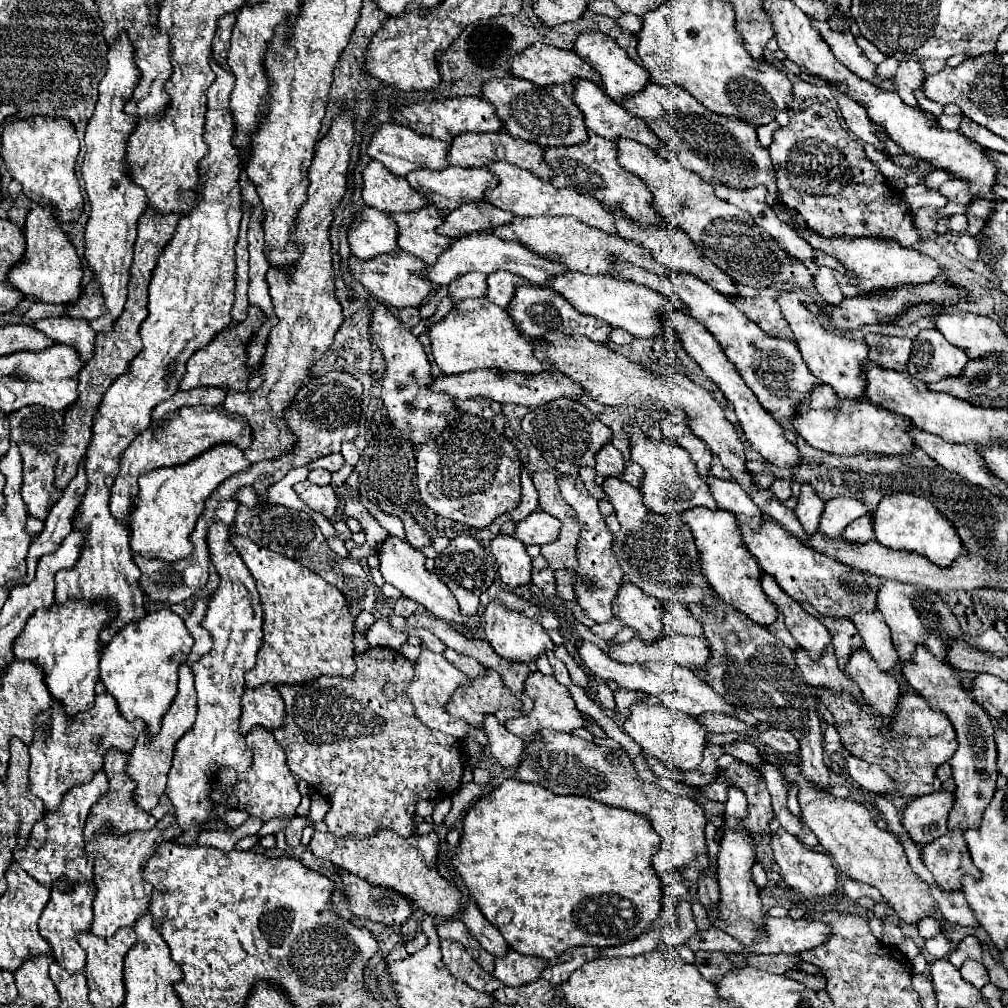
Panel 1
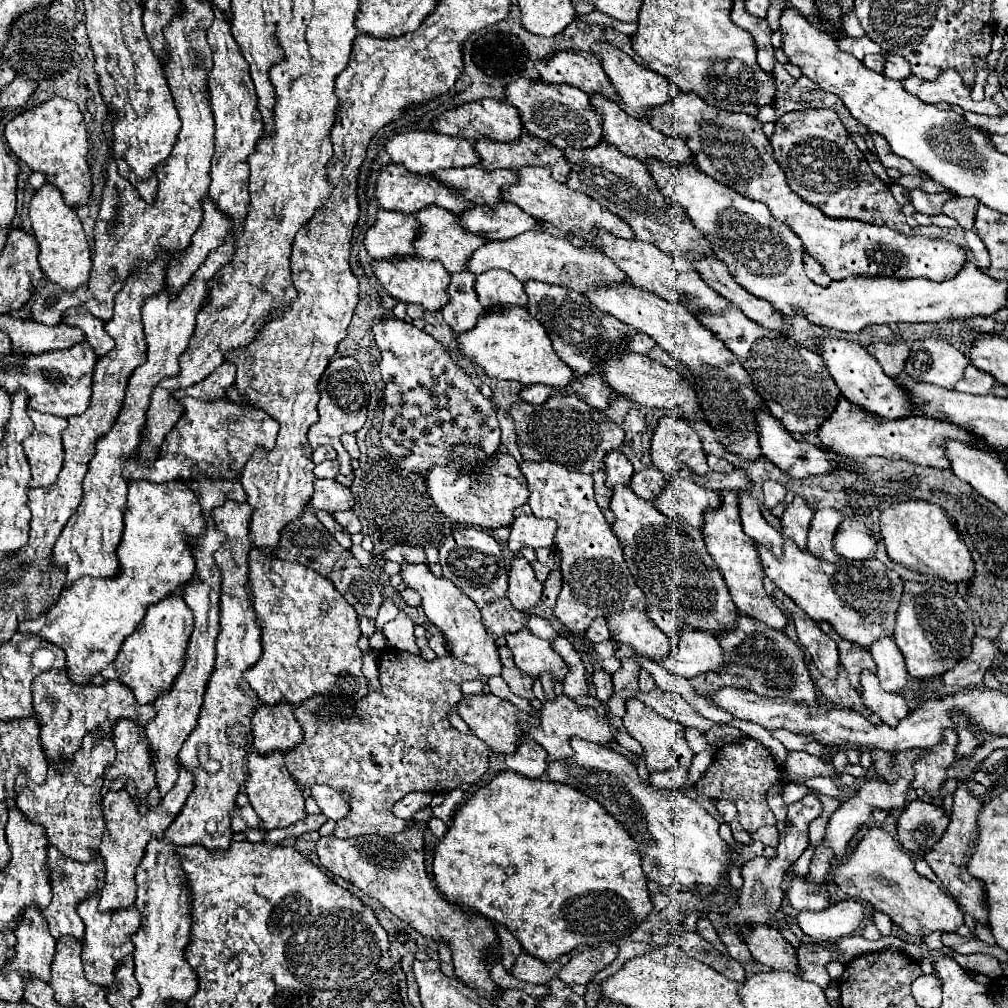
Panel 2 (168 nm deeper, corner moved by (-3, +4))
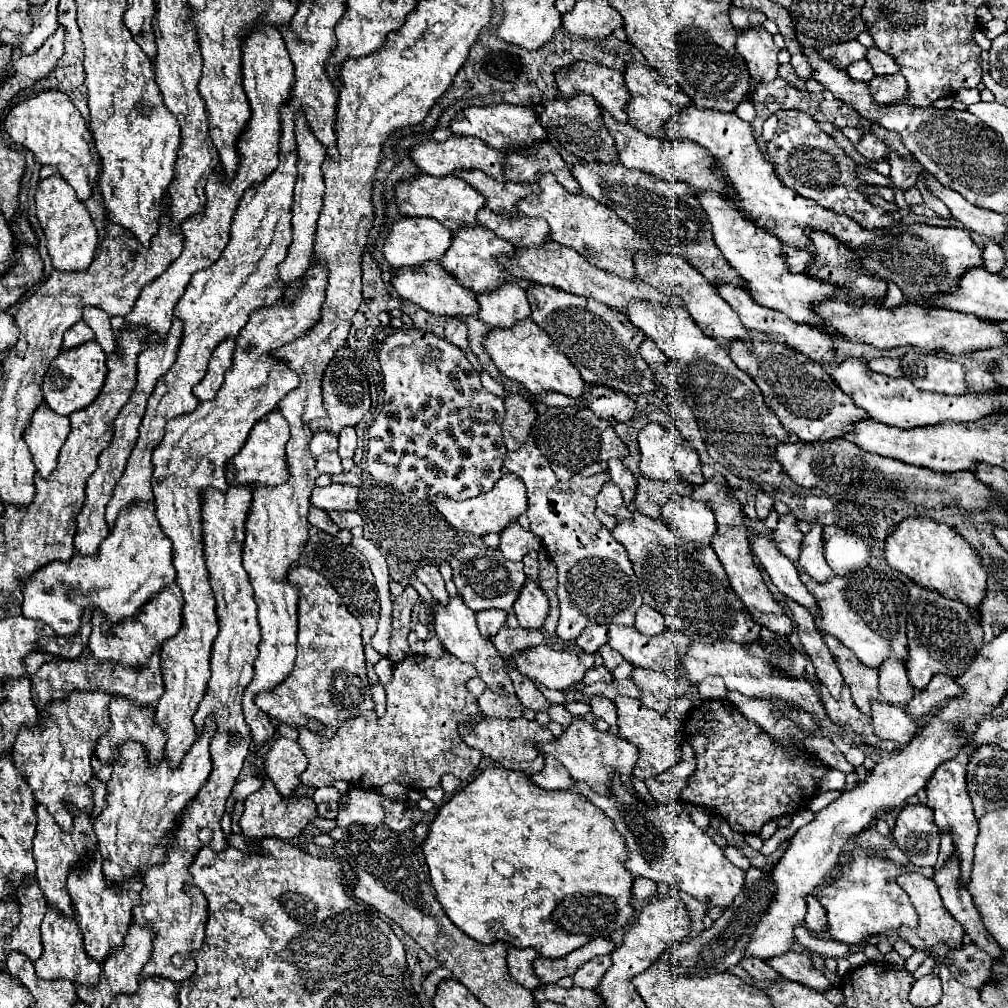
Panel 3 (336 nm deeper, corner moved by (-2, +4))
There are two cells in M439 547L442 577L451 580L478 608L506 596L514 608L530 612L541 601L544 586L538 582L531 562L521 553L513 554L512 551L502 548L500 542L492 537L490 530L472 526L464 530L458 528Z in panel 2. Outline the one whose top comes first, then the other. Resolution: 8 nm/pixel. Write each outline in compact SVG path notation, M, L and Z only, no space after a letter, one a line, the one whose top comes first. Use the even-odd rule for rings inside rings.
M481 527L464 528L449 534L448 540L439 546L439 563L442 577L451 580L470 600L483 608L486 604L498 600L507 594L509 566L514 554L500 546L500 542L492 537L490 530Z
M515 553L509 566L508 587L505 596L514 608L523 612L534 610L543 595L543 583L538 582L531 562L521 553Z

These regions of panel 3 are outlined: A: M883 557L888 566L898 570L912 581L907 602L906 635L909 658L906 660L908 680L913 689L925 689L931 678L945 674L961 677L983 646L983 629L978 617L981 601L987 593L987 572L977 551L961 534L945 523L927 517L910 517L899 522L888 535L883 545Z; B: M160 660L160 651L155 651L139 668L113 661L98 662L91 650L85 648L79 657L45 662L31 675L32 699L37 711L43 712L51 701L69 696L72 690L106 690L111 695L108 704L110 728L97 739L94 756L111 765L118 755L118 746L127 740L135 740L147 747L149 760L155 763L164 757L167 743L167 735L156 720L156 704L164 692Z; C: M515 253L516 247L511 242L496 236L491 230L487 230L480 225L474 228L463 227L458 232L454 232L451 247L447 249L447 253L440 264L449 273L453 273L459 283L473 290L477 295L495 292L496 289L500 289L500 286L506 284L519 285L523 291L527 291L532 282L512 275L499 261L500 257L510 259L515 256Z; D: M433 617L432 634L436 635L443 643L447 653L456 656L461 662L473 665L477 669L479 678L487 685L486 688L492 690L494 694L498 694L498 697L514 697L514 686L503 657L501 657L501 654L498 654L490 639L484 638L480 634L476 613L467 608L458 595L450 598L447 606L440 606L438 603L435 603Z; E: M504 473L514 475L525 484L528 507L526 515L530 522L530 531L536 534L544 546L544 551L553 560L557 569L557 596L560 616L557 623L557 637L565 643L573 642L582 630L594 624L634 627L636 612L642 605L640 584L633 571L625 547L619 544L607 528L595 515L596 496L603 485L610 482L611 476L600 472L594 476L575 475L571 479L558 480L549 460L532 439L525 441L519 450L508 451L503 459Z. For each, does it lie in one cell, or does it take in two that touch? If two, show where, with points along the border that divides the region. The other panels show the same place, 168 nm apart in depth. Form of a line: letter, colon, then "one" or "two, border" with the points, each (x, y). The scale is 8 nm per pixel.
A: two, border (912, 584), (918, 584), (923, 588), (932, 589), (945, 597), (951, 597), (976, 612)
B: two, border (111, 696), (114, 694), (124, 695), (139, 705), (147, 703), (155, 707)
C: one
D: one
E: one

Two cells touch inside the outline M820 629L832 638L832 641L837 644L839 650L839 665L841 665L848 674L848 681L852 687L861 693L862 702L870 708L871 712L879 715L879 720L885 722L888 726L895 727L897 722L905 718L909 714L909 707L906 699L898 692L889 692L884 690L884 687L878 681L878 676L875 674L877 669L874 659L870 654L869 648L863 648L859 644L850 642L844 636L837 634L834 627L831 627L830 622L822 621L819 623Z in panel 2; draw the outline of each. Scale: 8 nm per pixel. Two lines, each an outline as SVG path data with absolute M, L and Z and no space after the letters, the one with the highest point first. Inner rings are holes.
M822 621L819 625L820 629L837 644L839 650L839 665L846 670L848 681L852 684L852 687L854 687L858 693L861 693L860 674L862 670L868 669L871 672L875 672L877 669L869 648L863 648L859 644L850 642L847 638L844 638L844 636L837 634L834 631L834 627L831 627L830 622Z
M868 669L860 674L862 702L871 712L879 715L879 720L895 727L897 722L909 714L906 699L898 692L889 692L878 681L875 672Z

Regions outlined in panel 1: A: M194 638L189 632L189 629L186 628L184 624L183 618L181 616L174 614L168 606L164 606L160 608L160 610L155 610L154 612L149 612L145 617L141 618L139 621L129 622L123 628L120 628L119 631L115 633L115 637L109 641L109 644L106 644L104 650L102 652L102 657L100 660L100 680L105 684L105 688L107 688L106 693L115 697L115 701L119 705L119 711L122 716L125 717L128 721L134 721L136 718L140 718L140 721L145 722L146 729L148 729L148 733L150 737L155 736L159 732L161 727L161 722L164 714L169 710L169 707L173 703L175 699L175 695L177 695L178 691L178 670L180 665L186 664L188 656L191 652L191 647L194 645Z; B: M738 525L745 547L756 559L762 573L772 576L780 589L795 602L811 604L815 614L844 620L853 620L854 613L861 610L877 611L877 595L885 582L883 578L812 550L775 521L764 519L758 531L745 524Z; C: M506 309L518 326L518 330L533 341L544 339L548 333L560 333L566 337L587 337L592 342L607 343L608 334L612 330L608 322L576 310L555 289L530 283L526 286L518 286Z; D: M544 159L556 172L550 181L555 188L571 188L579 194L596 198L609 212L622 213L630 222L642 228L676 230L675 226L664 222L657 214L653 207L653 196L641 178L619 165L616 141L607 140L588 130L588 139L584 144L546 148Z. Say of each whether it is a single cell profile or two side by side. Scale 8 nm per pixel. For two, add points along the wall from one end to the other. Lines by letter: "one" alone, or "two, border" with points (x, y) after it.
A: one
B: one
C: one
D: one

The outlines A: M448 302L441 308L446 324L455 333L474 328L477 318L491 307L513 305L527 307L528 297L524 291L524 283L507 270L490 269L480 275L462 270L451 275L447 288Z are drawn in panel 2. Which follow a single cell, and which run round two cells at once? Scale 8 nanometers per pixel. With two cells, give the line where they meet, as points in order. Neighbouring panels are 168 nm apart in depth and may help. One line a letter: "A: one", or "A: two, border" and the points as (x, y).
A: two, border (477, 275), (474, 288), (477, 298), (485, 309)

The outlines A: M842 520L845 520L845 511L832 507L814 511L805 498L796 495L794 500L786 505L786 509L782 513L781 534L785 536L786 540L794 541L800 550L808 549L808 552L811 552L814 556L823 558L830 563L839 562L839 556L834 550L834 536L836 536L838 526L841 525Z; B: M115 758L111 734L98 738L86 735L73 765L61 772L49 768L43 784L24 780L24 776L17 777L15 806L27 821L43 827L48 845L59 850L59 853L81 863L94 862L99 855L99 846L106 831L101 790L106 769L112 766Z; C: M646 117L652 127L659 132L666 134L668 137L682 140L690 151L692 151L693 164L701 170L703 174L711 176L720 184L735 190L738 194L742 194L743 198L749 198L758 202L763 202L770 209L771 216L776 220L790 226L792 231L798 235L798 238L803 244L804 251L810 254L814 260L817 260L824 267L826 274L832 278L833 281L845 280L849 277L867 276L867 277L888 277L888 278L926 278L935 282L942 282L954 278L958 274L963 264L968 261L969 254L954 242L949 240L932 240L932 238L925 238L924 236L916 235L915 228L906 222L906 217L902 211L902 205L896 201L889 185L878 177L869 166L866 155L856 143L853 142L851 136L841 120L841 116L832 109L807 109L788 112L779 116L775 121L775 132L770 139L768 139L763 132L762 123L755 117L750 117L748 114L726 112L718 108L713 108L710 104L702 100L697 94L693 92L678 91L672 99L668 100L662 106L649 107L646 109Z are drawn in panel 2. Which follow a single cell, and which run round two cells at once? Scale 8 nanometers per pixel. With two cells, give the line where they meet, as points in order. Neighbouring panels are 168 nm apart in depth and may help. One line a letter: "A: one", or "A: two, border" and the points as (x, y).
A: two, border (815, 511), (807, 532), (807, 548)
B: one
C: two, border (769, 139), (773, 158), (787, 185), (828, 217), (888, 225), (904, 235), (915, 235)

